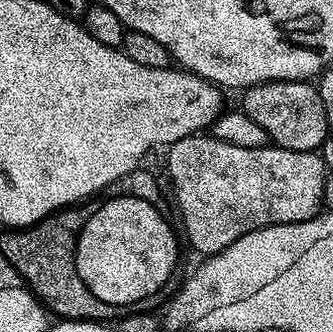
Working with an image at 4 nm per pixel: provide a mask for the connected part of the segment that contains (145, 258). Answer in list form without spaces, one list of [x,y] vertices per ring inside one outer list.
[[[137,198],[112,202],[110,208],[99,210],[96,218],[89,220],[88,230],[80,237],[81,274],[86,275],[88,287],[96,290],[96,296],[100,300],[106,300],[106,304],[119,304],[121,300],[137,298],[146,292],[157,293],[178,265],[176,245],[178,239],[161,207]]]

